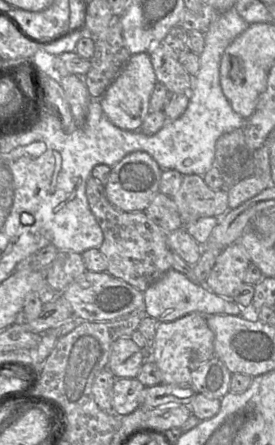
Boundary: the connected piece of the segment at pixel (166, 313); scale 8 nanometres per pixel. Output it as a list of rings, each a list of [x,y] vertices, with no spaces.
[[[174,269],[165,272],[143,292],[143,295],[147,316],[159,322],[172,322],[190,313],[200,313],[204,316],[211,314],[243,315],[244,308],[232,299],[215,294],[204,284],[196,283]]]

